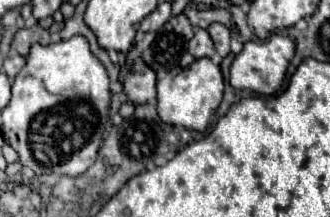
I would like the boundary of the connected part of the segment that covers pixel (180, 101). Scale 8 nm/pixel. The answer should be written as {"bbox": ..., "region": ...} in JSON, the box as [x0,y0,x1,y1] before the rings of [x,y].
{"bbox":[157,58,223,132],"region":[[[197,58],[191,66],[181,68],[175,76],[167,74],[157,80],[157,110],[159,118],[173,126],[183,126],[187,130],[203,132],[209,126],[211,116],[223,98],[223,76],[219,66],[209,58]]]}

